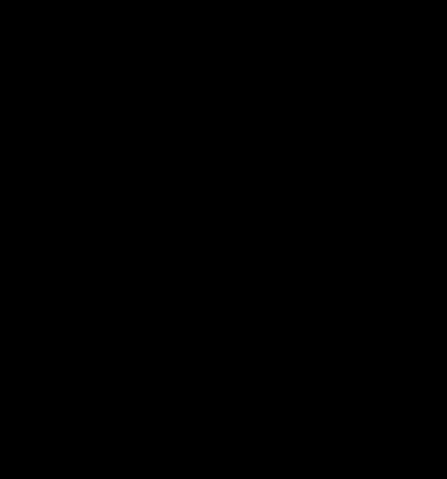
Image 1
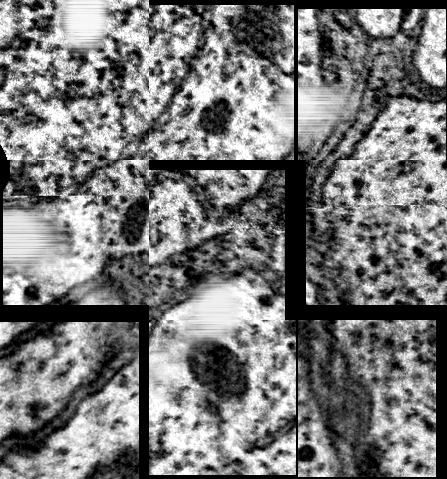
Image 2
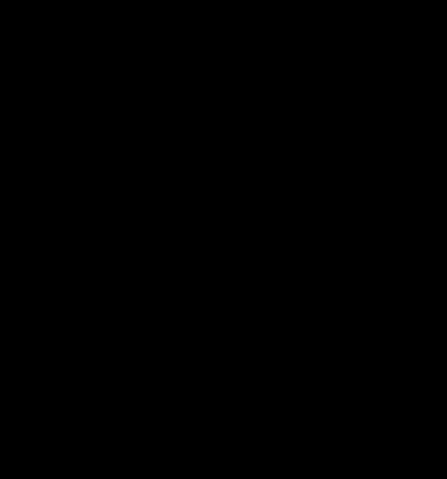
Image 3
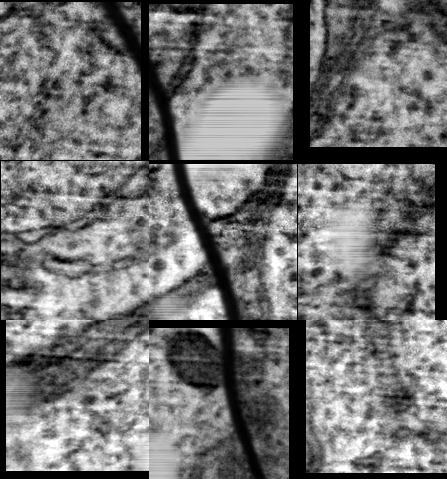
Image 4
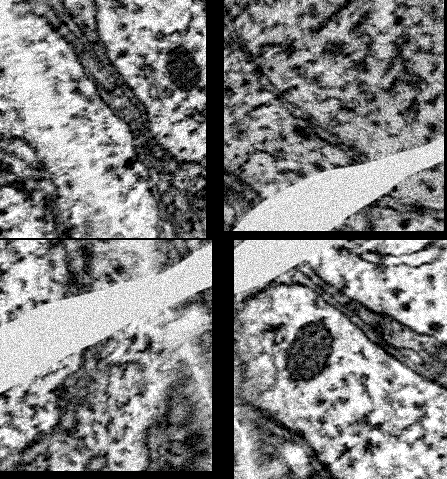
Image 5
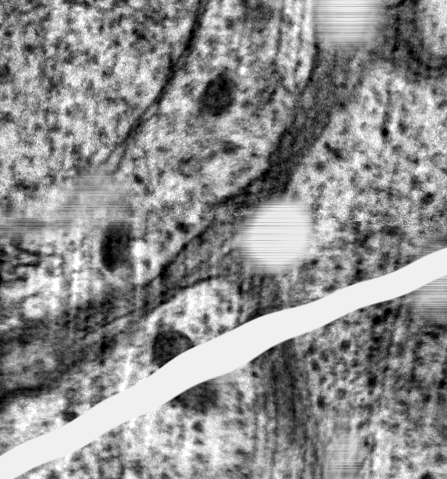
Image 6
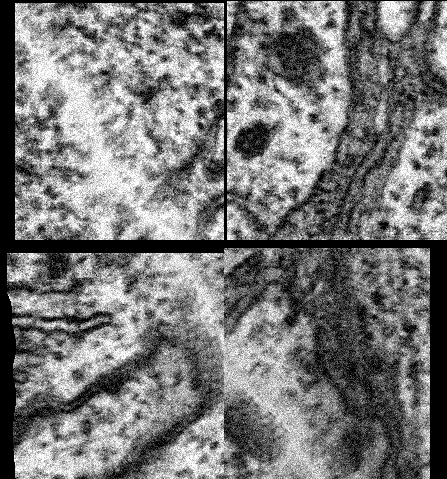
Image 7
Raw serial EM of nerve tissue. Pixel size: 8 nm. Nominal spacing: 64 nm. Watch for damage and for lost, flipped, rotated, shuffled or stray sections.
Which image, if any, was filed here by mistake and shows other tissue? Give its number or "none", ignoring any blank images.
none

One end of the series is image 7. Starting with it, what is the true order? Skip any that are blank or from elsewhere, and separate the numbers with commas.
7, 2, 6, 4, 5

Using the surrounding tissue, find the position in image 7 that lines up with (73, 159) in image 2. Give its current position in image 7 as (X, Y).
(123, 210)

